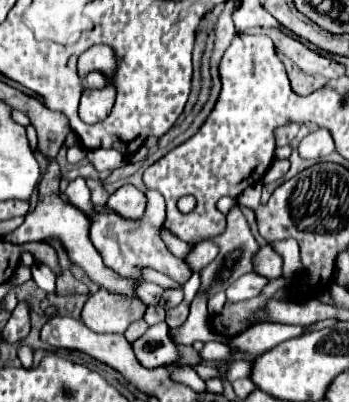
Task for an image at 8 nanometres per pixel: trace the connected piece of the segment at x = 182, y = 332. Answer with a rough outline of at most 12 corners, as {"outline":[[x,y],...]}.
{"outline":[[199,293],[187,321],[173,331],[177,343],[231,341],[209,323],[207,299]]}

